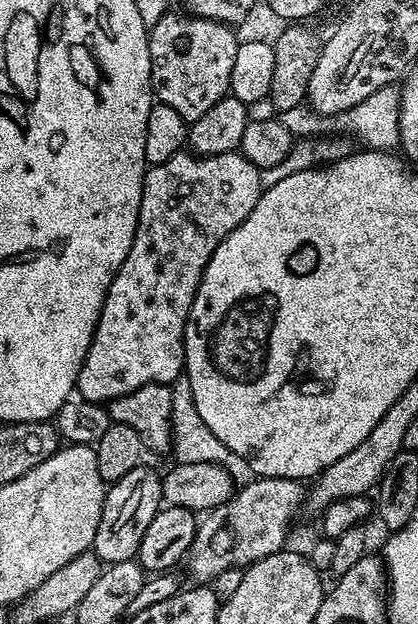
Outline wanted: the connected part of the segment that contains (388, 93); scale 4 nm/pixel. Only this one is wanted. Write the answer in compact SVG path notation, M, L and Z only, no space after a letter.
M398 85L377 88L373 96L365 96L361 104L349 108L344 114L324 116L315 113L310 105L304 104L297 108L282 111L281 121L285 128L299 140L307 140L312 136L323 136L326 130L344 130L352 134L360 143L360 147L368 150L394 151L399 146L399 109L401 108L401 90Z

